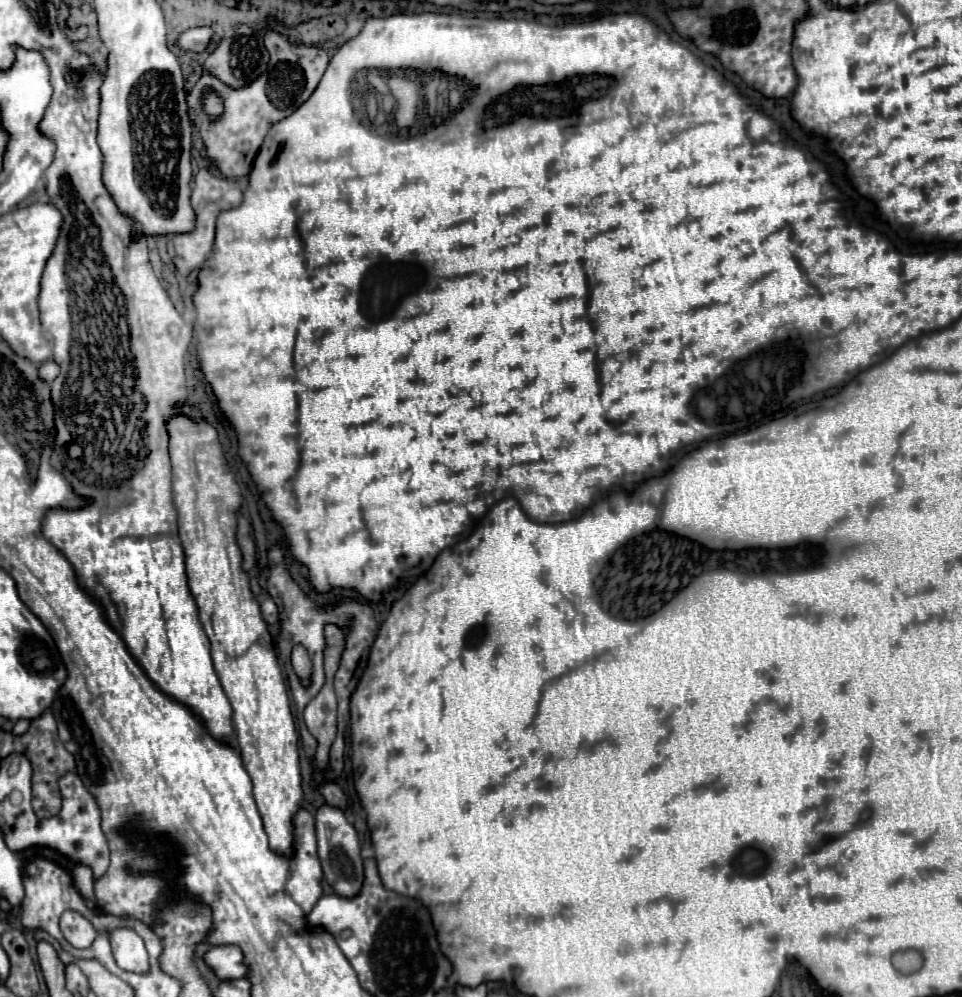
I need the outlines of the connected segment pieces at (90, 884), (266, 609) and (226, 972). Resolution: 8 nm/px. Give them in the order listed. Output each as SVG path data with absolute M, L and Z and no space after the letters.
M78 864L74 870L72 870L72 878L74 878L74 884L76 888L80 890L82 898L86 900L86 904L90 908L96 906L96 898L94 898L94 874L90 870L90 866L86 864Z
M272 598L262 600L260 610L262 610L262 618L266 624L278 624L278 606L274 604Z
M216 946L206 954L206 962L222 980L236 980L248 976L248 966L244 964L244 954L242 950L238 950L238 946Z

